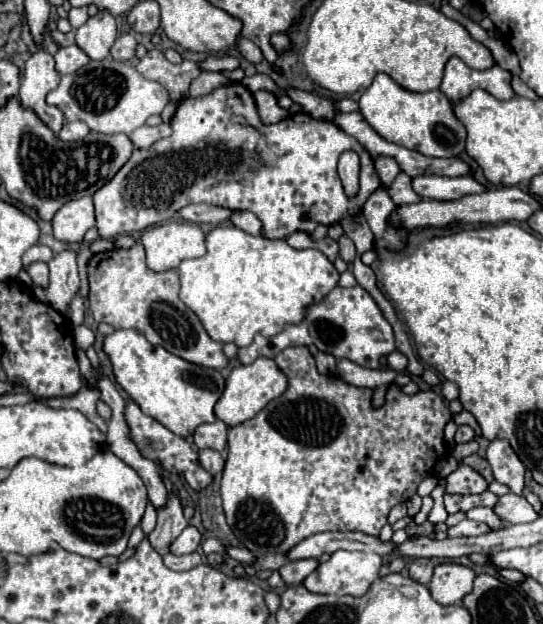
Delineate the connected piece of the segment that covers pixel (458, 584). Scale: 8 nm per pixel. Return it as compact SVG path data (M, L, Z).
M444 562L434 568L434 576L428 588L438 604L456 604L472 590L474 576L474 570L468 566Z

